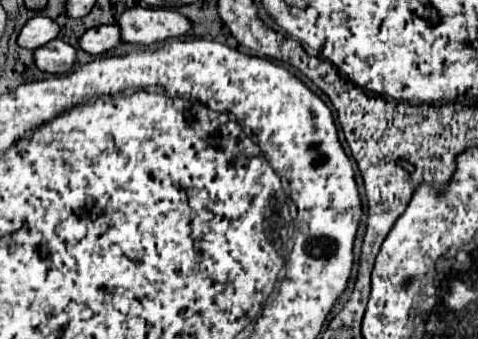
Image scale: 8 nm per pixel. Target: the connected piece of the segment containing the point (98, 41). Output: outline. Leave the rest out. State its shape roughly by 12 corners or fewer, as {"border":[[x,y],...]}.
{"border":[[118,25],[92,27],[78,43],[100,55],[120,43]]}

